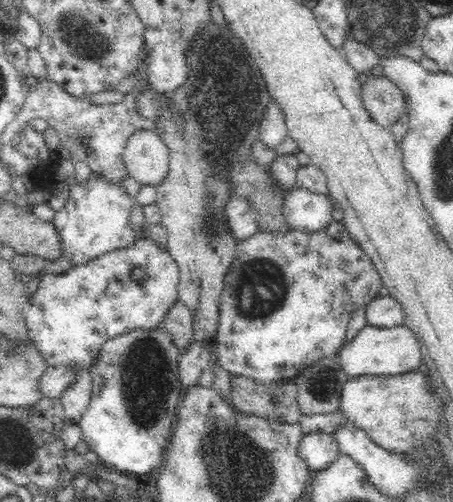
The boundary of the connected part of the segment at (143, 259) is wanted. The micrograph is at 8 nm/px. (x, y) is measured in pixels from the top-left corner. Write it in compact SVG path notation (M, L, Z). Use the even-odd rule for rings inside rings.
M145 235L143 238L136 238L126 247L106 252L90 260L87 264L73 265L65 272L58 274L42 272L39 279L40 282L33 294L33 300L31 300L31 304L27 304L27 312L25 312L27 331L33 339L33 345L43 355L47 366L73 365L74 368L82 370L80 376L77 376L77 380L61 396L64 420L61 425L60 440L66 450L74 449L82 440L80 421L90 404L92 385L89 368L94 363L94 358L103 343L119 333L139 327L151 328L161 325L166 312L178 298L178 266L166 246L159 247L157 241L153 241L151 237ZM133 270L141 270L143 278L133 280Z

